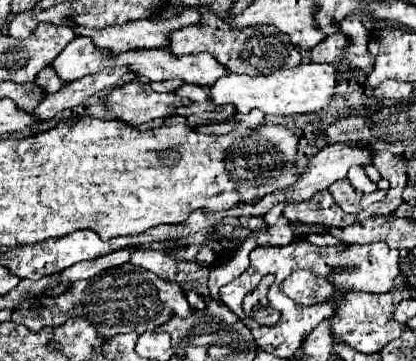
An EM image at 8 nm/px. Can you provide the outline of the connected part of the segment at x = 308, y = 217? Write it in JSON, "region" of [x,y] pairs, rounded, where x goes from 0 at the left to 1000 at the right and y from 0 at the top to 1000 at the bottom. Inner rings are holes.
{"region":[[[788,526],[760,532],[740,560],[688,565],[683,598],[692,609],[716,609],[731,620],[779,620],[779,626],[837,626],[861,609],[856,593],[832,593],[803,560]]]}

